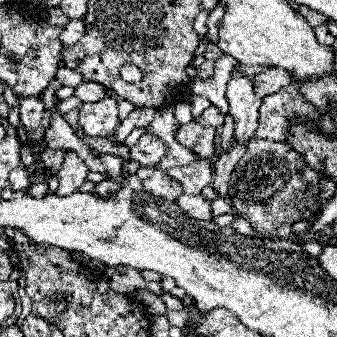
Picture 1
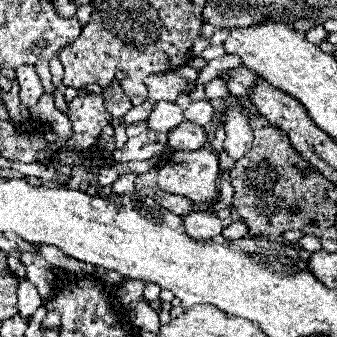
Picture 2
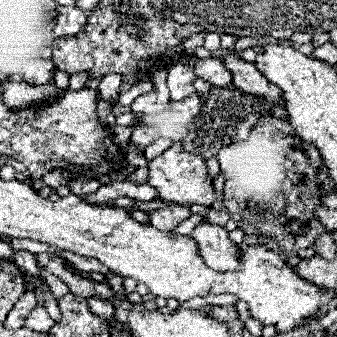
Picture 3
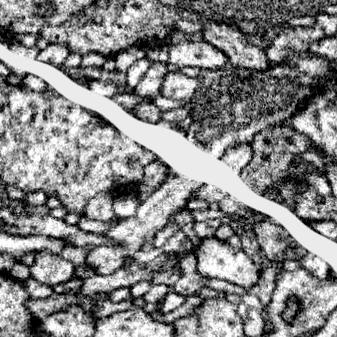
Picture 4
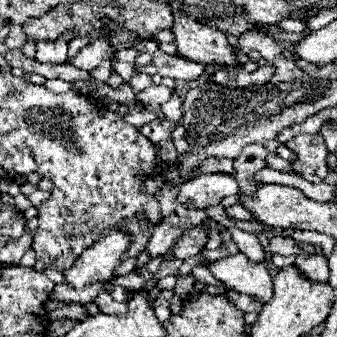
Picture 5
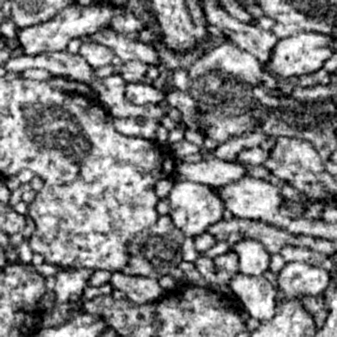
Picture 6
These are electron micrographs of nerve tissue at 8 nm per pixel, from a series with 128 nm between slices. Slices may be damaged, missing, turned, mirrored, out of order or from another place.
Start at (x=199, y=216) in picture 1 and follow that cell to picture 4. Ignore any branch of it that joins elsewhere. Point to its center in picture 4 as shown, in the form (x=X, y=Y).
(x=216, y=260)

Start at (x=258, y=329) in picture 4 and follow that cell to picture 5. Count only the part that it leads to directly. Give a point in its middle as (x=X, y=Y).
(x=202, y=273)

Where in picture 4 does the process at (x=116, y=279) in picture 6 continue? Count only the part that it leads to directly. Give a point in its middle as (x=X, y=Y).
(x=128, y=331)

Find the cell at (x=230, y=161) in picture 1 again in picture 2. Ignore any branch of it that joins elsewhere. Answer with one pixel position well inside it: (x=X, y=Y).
(x=227, y=190)

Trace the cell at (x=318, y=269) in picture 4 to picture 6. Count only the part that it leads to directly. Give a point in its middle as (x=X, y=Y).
(x=297, y=281)

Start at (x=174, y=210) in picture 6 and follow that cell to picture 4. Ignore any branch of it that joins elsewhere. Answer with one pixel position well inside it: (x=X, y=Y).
(x=212, y=192)

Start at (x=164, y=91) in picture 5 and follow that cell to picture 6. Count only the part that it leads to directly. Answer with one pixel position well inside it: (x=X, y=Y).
(x=138, y=93)

